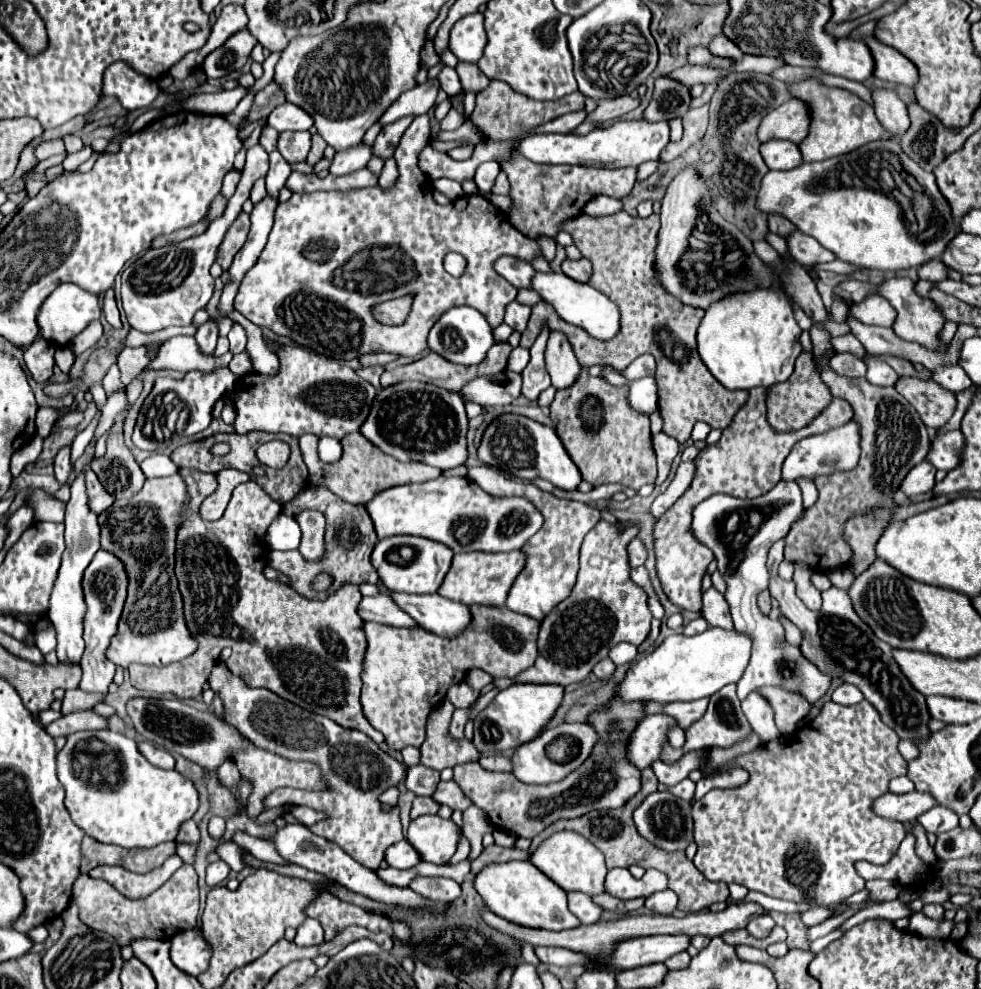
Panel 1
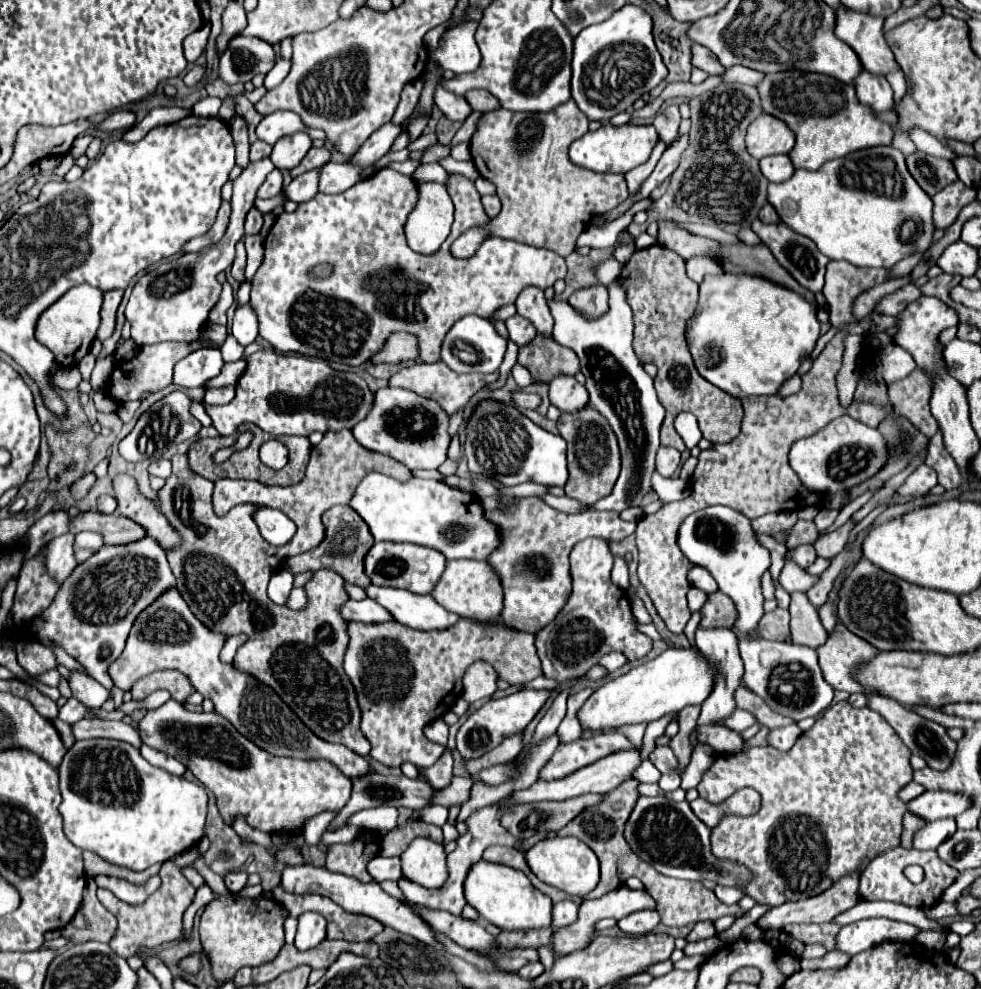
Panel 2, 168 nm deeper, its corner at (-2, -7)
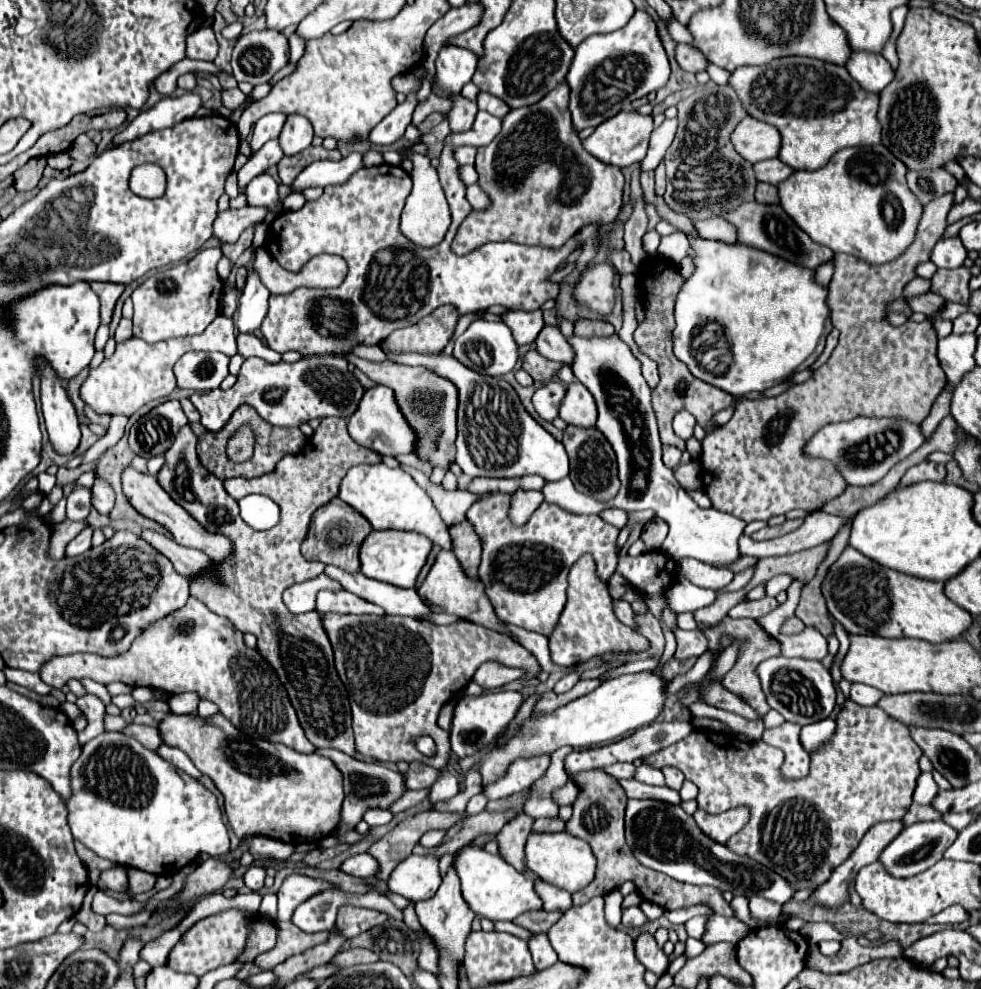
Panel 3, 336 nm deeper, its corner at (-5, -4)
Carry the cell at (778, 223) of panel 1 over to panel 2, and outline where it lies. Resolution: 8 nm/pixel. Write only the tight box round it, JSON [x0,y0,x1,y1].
[759,203,779,223]

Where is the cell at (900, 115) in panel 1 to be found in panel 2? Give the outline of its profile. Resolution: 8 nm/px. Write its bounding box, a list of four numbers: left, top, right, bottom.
[855,69,895,111]

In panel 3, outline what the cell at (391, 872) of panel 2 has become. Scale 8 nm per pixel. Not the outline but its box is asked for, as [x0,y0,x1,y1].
[342,854,378,878]

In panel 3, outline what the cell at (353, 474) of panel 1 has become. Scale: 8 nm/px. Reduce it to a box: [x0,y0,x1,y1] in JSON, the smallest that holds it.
[158,418,382,756]

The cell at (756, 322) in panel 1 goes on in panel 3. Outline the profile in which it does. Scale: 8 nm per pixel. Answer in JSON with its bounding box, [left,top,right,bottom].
[674,238,828,396]

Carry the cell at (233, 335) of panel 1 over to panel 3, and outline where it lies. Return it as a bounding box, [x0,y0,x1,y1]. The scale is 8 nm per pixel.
[236,270,268,332]

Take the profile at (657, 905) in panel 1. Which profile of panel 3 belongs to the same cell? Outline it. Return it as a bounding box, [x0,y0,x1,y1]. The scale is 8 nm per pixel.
[622,906,648,928]

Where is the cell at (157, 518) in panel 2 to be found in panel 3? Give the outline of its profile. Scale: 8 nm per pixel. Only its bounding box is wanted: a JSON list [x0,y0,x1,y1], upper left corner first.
[140,530,212,578]

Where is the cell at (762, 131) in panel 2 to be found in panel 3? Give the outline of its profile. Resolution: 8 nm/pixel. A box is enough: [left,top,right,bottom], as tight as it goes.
[732,116,782,164]

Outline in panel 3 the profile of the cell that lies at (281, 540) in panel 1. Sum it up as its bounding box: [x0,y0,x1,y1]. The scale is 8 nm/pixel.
[238,494,280,530]

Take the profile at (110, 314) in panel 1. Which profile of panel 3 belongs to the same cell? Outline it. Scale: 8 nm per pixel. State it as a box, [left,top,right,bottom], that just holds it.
[92,282,124,324]

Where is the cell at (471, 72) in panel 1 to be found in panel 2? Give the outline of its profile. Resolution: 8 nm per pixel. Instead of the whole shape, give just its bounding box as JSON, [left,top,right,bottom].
[467,91,499,113]

